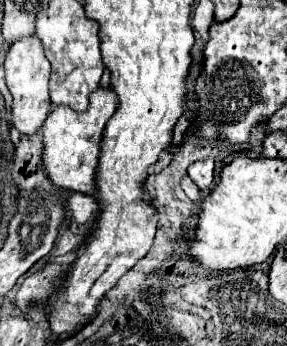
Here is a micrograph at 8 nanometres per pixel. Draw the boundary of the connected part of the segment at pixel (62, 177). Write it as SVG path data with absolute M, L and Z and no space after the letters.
M99 86L91 94L91 106L85 112L75 112L67 106L55 106L49 112L43 124L43 164L47 168L49 178L65 188L75 190L81 194L95 194L97 192L97 166L99 166L99 152L103 140L103 128L107 120L119 108L119 98L113 88Z

